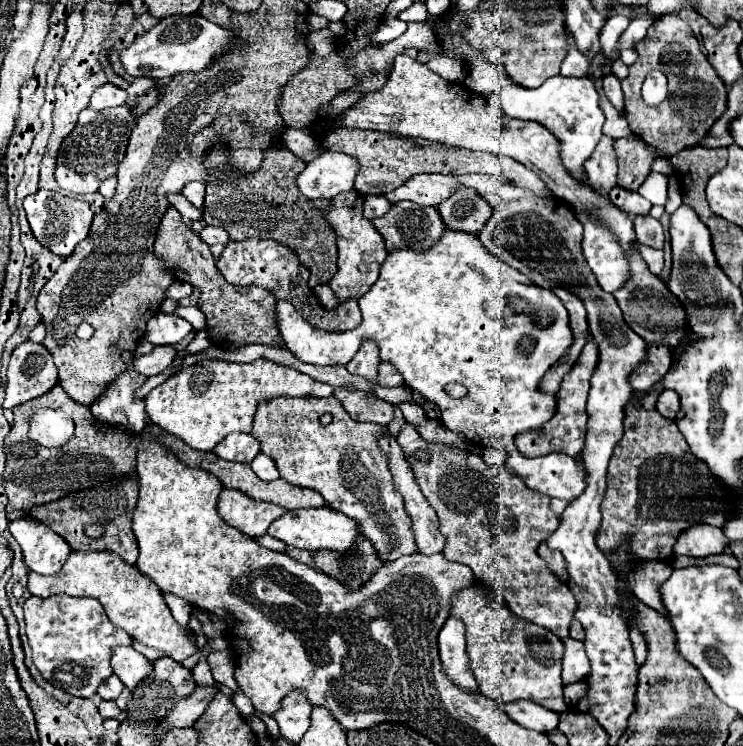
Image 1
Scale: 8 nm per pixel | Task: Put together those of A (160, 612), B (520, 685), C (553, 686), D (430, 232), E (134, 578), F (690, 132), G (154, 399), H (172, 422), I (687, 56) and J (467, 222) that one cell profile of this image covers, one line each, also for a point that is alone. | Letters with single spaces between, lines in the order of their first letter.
A E
B C
D
F I
G H
J

